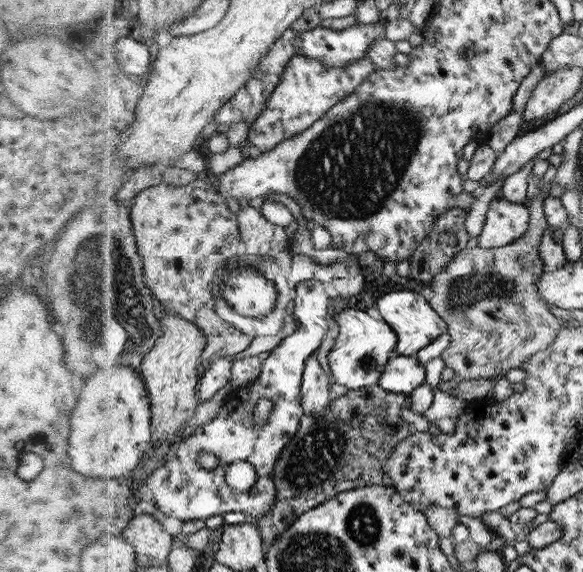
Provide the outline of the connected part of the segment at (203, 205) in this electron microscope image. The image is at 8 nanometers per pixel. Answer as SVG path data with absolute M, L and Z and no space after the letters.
M200 176L196 181L193 181L193 183L189 185L174 185L163 182L160 185L149 187L136 198L135 204L132 207L132 218L134 221L135 234L138 235L140 254L146 259L146 282L155 292L156 299L159 301L161 310L173 314L179 314L182 318L197 324L207 334L207 337L209 337L209 346L207 346L207 350L205 351L205 354L203 354L203 362L212 363L215 360L222 359L223 357L237 355L241 352L245 352L245 350L249 350L249 348L251 348L251 344L255 342L256 337L247 335L241 330L238 330L233 324L226 322L221 316L219 316L217 310L215 310L213 282L215 282L215 278L220 278L217 275L217 270L219 270L219 267L223 265L223 263L227 263L227 261L231 260L233 256L237 256L237 254L239 254L239 246L241 246L241 242L244 242L238 214L229 208L229 204L225 201L225 196L219 193L217 186L214 187L213 185L208 184L206 178L204 176Z

